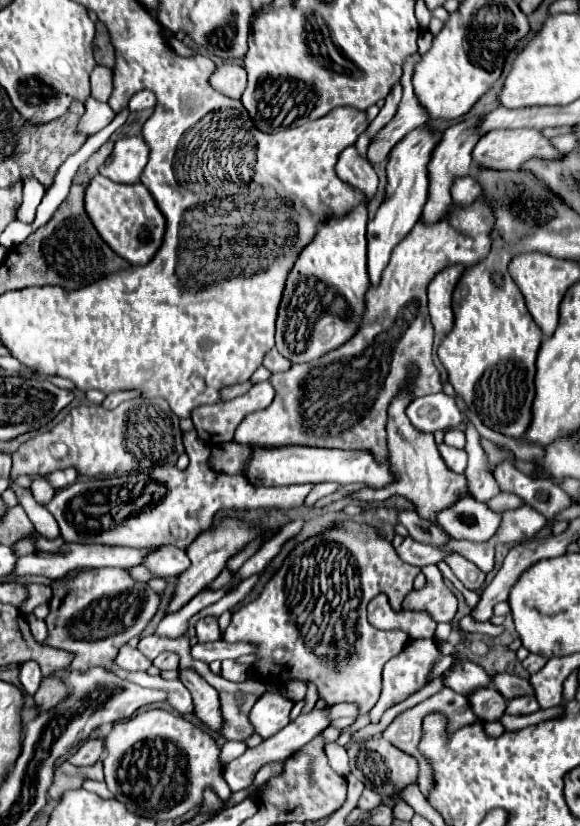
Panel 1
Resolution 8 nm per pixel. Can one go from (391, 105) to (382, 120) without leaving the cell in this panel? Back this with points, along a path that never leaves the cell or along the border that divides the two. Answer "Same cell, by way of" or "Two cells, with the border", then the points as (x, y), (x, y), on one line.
Same cell, by way of (387, 114)

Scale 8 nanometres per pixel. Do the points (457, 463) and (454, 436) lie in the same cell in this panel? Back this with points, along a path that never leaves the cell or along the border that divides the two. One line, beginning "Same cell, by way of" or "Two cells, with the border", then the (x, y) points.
Two cells, with the border (444, 442), (458, 449), (465, 449)

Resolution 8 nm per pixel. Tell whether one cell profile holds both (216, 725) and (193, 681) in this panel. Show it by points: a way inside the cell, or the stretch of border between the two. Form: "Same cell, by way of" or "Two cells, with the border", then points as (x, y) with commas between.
Same cell, by way of (205, 716), (209, 700)

